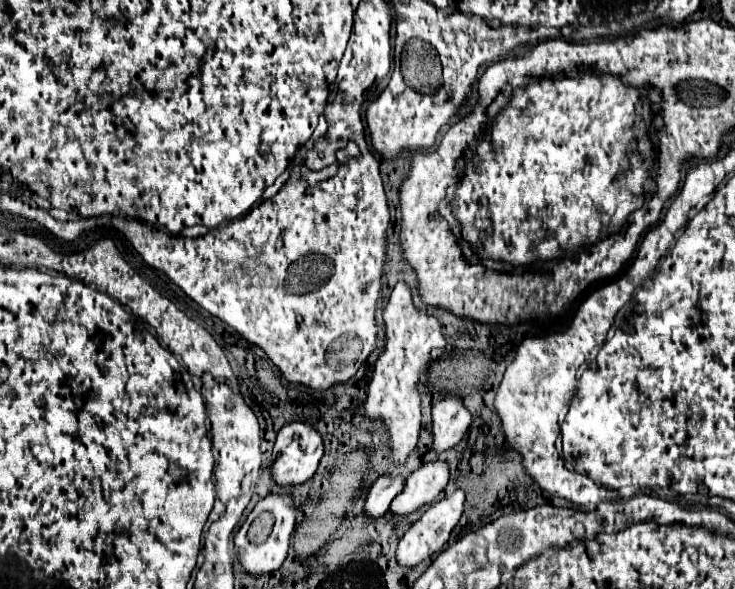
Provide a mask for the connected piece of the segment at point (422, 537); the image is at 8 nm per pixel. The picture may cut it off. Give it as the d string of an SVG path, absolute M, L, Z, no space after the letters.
M458 489L458 491L454 491L450 497L444 497L442 501L438 501L434 507L430 505L430 507L426 509L426 513L424 513L416 523L412 523L410 529L408 529L408 531L404 533L404 537L400 539L398 549L396 549L396 561L398 561L398 565L402 565L402 567L416 567L416 565L420 565L422 561L426 561L428 557L432 557L434 553L440 553L442 547L444 547L444 543L446 543L448 537L450 537L450 531L456 527L460 515L462 515L464 499L466 499L464 491Z

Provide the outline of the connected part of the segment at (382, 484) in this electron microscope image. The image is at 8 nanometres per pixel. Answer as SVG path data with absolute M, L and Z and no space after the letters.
M378 477L368 491L364 513L368 519L378 519L386 515L392 499L402 491L404 479L402 477Z

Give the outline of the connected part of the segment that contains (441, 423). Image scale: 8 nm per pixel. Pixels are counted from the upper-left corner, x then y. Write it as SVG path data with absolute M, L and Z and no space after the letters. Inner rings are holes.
M442 397L432 405L432 449L444 453L456 447L470 427L472 415L456 397Z

